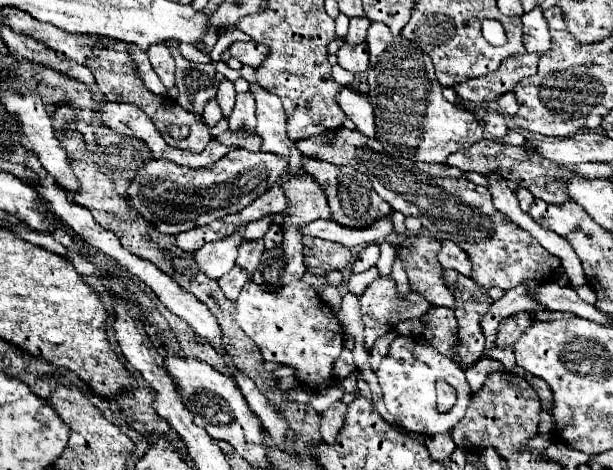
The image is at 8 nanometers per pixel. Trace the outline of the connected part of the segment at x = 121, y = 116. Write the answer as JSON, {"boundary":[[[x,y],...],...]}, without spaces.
{"boundary":[[[109,102],[109,104],[105,104],[105,106],[101,108],[101,112],[103,112],[103,122],[105,122],[109,128],[113,128],[113,130],[115,130],[115,132],[119,132],[119,134],[127,134],[127,136],[141,138],[143,142],[147,142],[147,146],[149,146],[149,150],[151,150],[153,158],[171,160],[171,162],[175,162],[175,164],[179,164],[179,166],[189,166],[189,168],[209,166],[209,164],[217,162],[217,160],[221,160],[221,158],[223,158],[229,150],[235,150],[233,146],[223,146],[223,144],[219,144],[217,140],[211,140],[211,142],[205,146],[205,150],[203,150],[201,154],[185,152],[185,150],[173,148],[173,146],[165,144],[163,136],[161,136],[161,134],[157,132],[157,128],[155,128],[155,124],[153,124],[153,122],[145,116],[145,112],[143,112],[139,106],[135,106],[135,104],[117,104],[117,102]]]}

